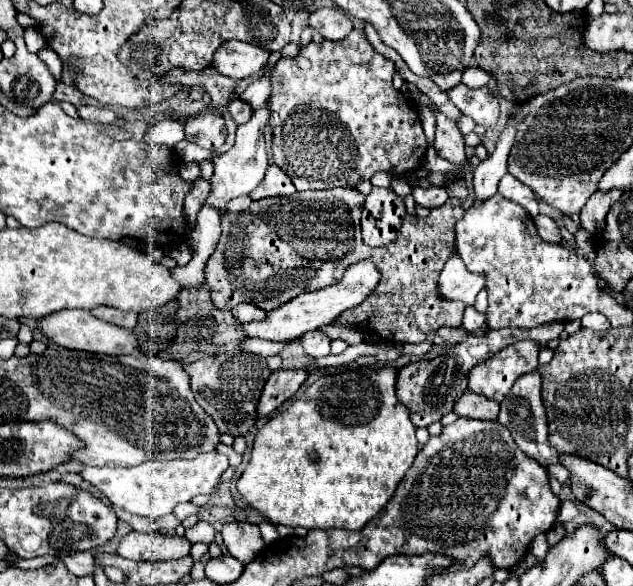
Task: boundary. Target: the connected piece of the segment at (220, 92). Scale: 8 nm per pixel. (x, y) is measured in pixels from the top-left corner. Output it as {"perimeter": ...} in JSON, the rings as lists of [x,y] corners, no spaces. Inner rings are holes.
{"perimeter":[[[208,67],[204,71],[187,71],[181,68],[175,68],[168,72],[163,79],[164,83],[182,84],[185,86],[200,85],[206,89],[206,93],[210,93],[212,97],[212,107],[216,111],[222,111],[224,105],[228,105],[228,101],[234,95],[234,85],[236,81],[220,75],[218,71],[214,71],[214,67]]]}

